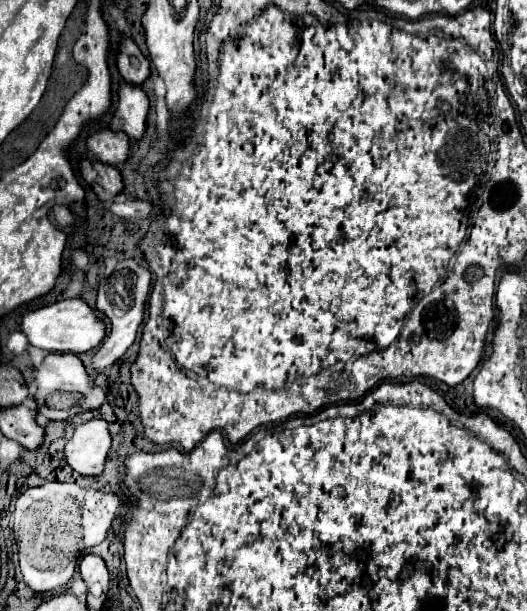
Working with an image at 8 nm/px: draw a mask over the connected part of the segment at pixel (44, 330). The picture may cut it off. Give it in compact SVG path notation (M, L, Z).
M64 299L48 307L38 307L18 319L18 329L28 337L28 345L50 353L86 353L94 349L106 335L104 323L82 299Z

